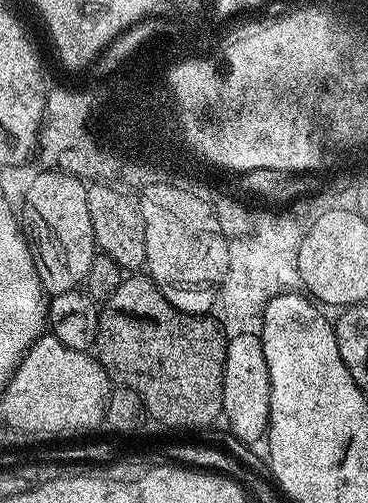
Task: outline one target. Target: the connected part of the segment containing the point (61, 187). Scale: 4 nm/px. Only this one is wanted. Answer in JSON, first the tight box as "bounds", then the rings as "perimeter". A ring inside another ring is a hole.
{"bounds":[23,171,98,294],"perimeter":[[[43,171],[25,189],[25,217],[23,224],[29,229],[53,229],[53,239],[49,241],[47,249],[53,249],[53,253],[47,255],[57,255],[57,257],[45,257],[47,269],[40,269],[37,273],[41,280],[41,287],[46,294],[66,293],[78,288],[84,282],[87,271],[91,267],[95,254],[98,252],[97,237],[93,234],[91,227],[91,213],[87,211],[87,195],[89,190],[86,182],[69,172]]]}

